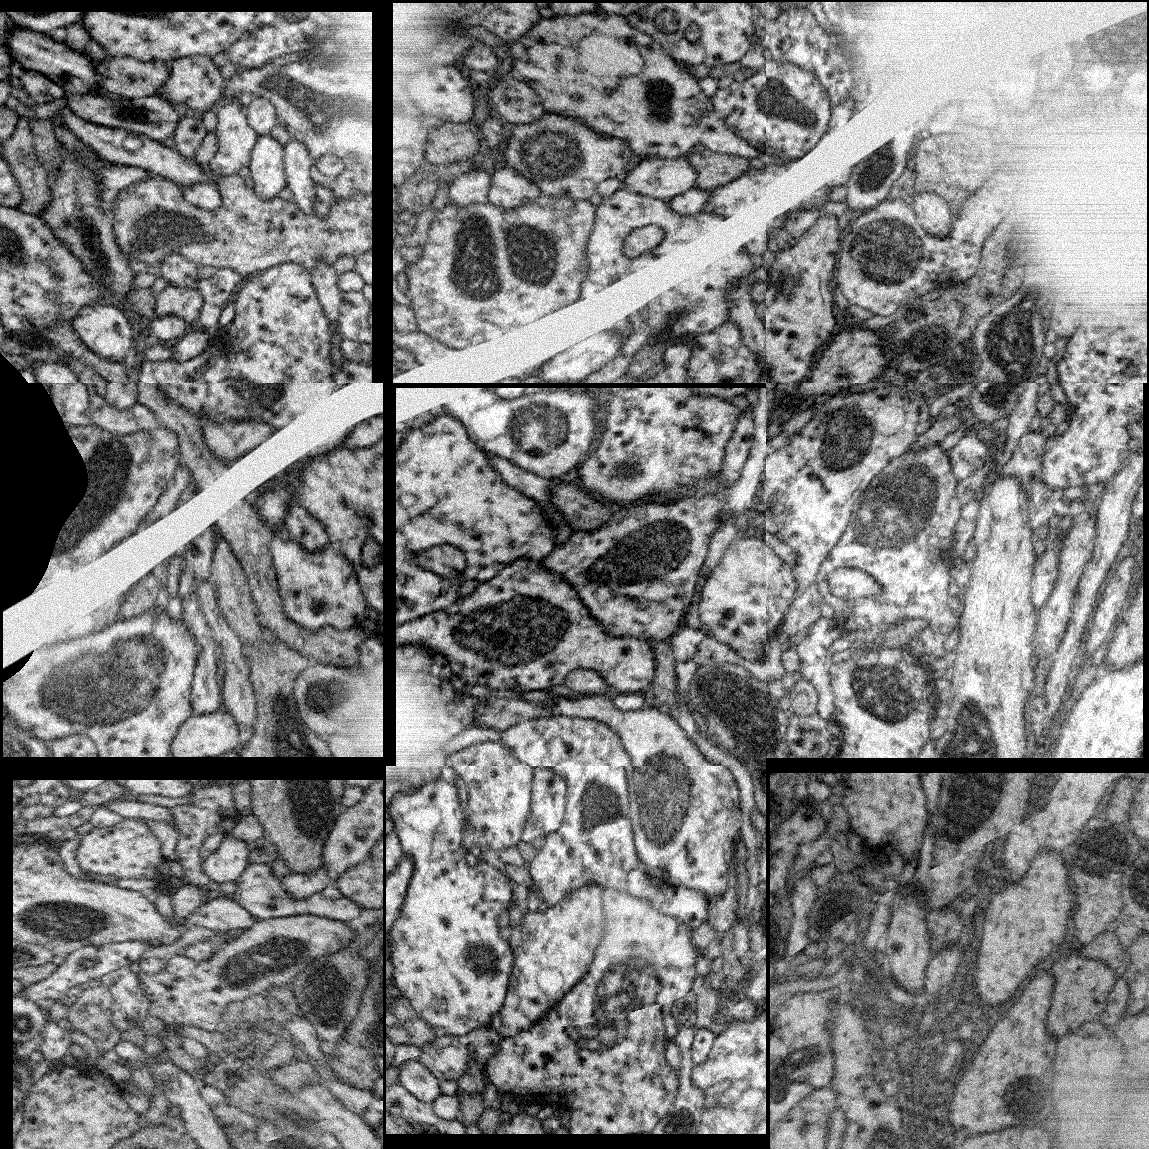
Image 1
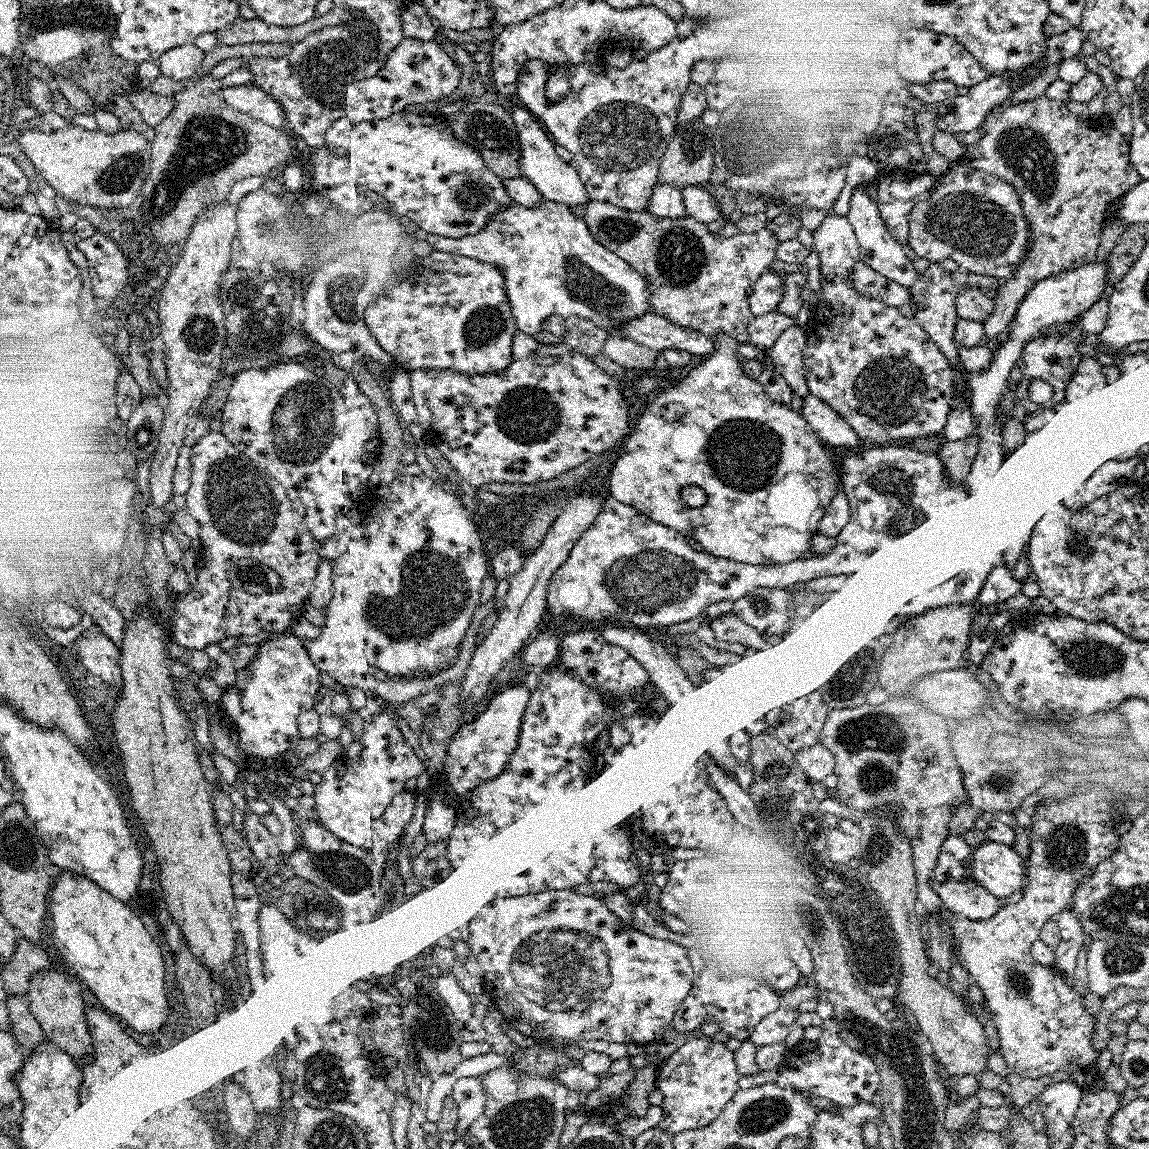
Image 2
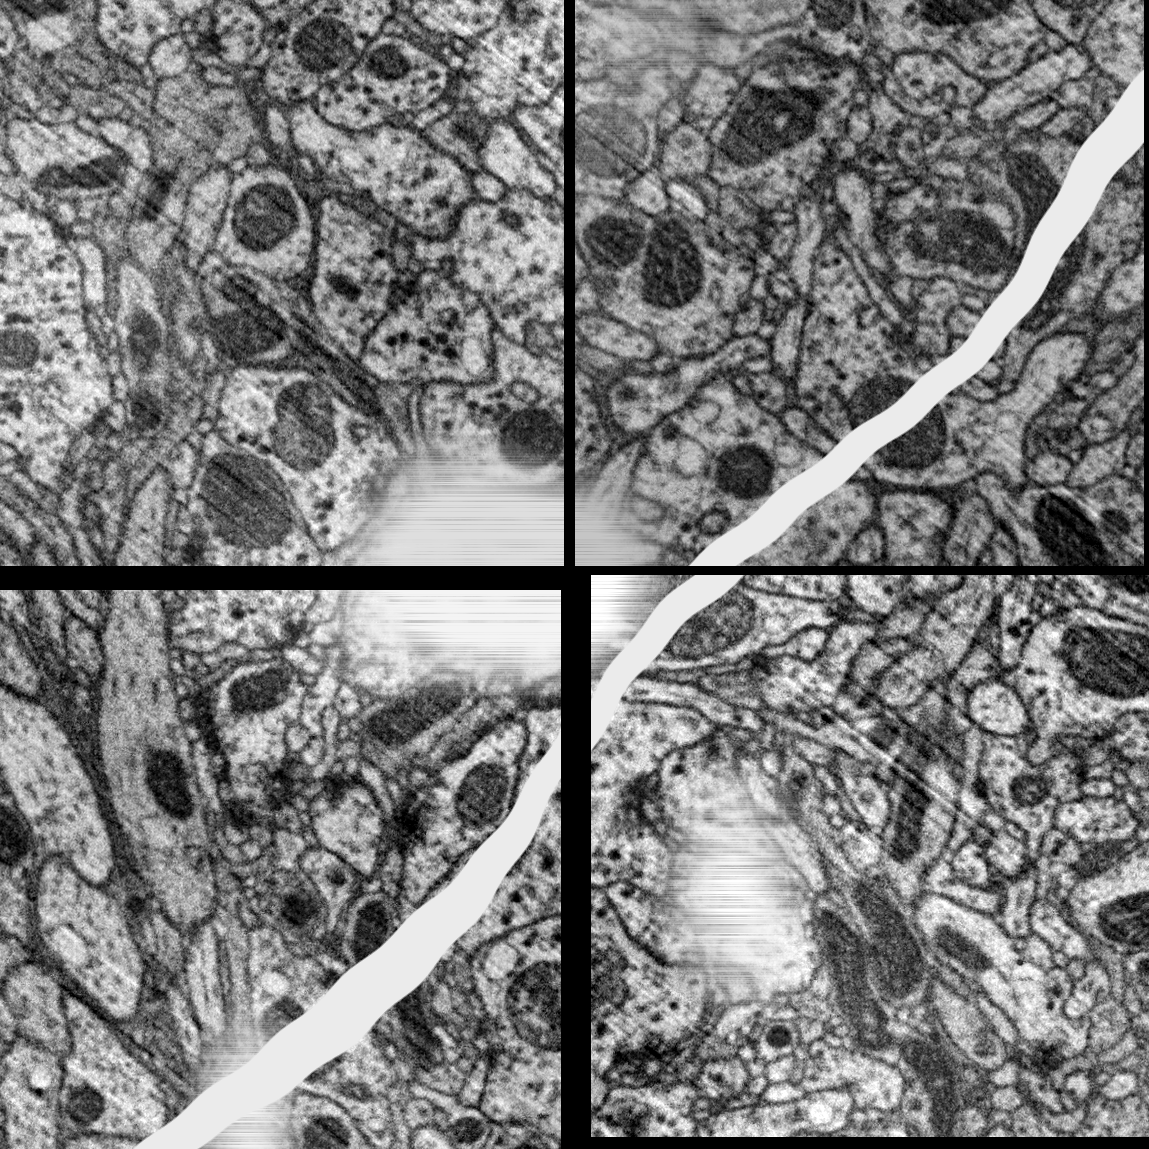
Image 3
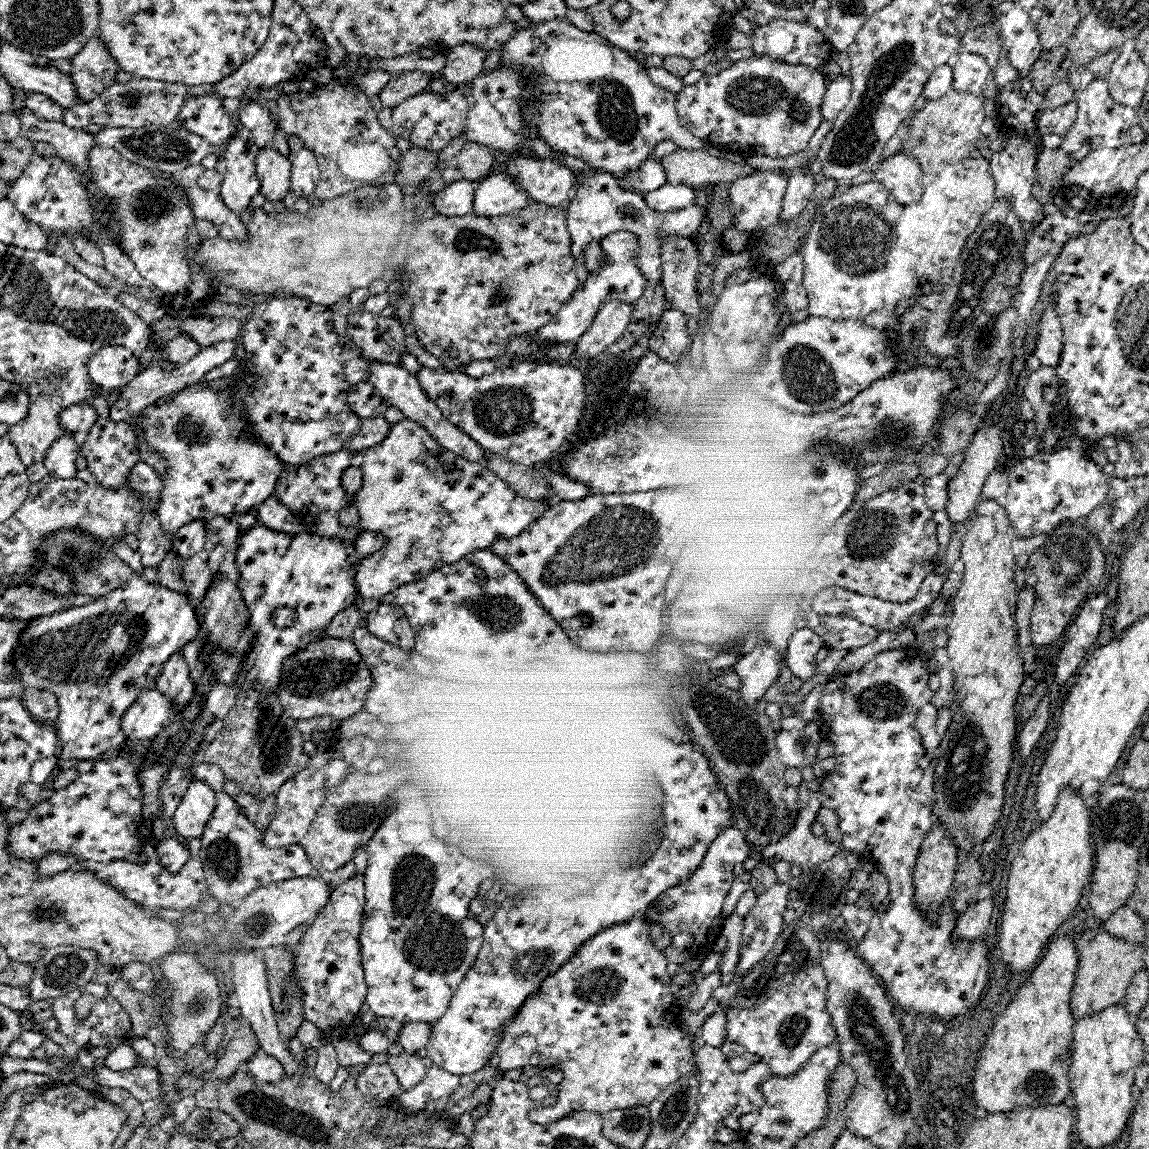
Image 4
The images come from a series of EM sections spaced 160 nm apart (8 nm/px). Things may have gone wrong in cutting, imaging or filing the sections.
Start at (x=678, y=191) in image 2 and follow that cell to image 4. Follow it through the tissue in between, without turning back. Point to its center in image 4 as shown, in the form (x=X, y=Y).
(x=498, y=195)

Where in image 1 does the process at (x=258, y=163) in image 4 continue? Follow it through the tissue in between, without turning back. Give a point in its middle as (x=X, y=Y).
(x=266, y=165)

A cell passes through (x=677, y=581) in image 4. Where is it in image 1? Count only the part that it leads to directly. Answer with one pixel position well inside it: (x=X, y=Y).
(x=720, y=541)

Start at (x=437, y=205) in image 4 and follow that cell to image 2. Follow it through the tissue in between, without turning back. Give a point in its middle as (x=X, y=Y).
(x=702, y=206)

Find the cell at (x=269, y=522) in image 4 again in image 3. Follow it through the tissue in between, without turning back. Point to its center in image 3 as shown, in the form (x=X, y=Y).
(x=869, y=548)

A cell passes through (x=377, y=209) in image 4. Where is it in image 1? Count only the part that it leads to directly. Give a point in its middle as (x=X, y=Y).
(x=246, y=234)

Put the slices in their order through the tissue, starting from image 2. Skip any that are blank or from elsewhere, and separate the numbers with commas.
2, 3, 1, 4

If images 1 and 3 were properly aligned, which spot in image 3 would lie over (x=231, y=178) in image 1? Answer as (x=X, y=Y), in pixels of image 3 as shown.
(x=890, y=183)

